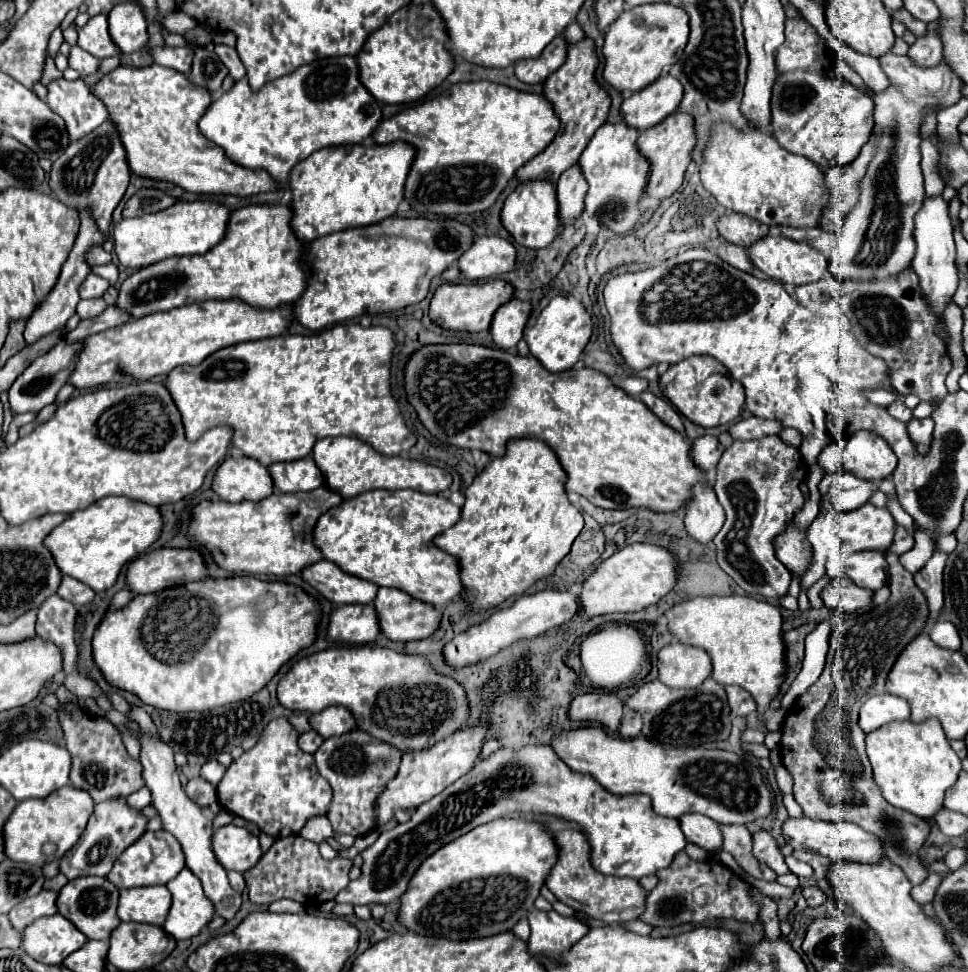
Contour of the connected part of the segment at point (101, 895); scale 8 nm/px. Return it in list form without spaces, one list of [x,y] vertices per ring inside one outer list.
[[[82,876],[76,880],[70,880],[58,894],[56,900],[58,912],[68,918],[82,934],[86,934],[92,940],[108,940],[112,930],[120,924],[120,918],[116,914],[118,908],[118,888],[108,882],[108,878],[98,876]]]

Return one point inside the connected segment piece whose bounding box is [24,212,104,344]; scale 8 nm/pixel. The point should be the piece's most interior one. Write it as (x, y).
(60, 304)

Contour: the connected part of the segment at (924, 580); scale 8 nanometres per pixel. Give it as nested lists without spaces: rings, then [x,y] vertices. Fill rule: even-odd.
[[[932,538],[934,542],[934,554],[932,558],[926,562],[926,566],[914,574],[914,580],[918,584],[918,588],[926,594],[926,600],[928,600],[928,606],[930,606],[930,622],[928,622],[928,628],[936,622],[936,616],[942,608],[942,602],[944,602],[944,594],[942,594],[942,570],[944,570],[944,564],[946,564],[946,552],[942,552],[938,548],[938,538]]]

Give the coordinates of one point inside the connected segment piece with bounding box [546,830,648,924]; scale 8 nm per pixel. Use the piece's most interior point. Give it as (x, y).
(573, 881)

